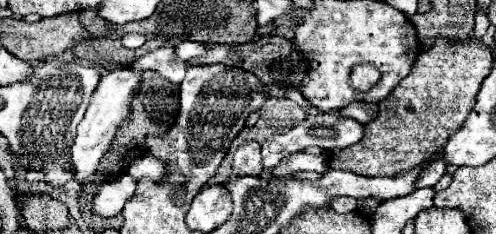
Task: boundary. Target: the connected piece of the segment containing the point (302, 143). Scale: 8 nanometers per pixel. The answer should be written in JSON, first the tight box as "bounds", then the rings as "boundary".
{"bounds":[262,113,364,169],"boundary":[[[318,113],[318,115],[308,115],[302,123],[298,123],[294,129],[290,129],[288,133],[282,133],[282,135],[274,135],[272,139],[268,139],[264,145],[262,145],[262,161],[264,161],[264,167],[266,169],[272,169],[276,167],[276,163],[280,163],[284,157],[292,155],[292,153],[298,153],[302,151],[304,147],[310,147],[310,145],[318,145],[322,149],[328,149],[328,151],[334,151],[334,149],[346,149],[354,143],[358,143],[364,135],[364,125],[362,123],[356,123],[356,119],[348,119],[348,117],[342,117],[338,113]]]}

